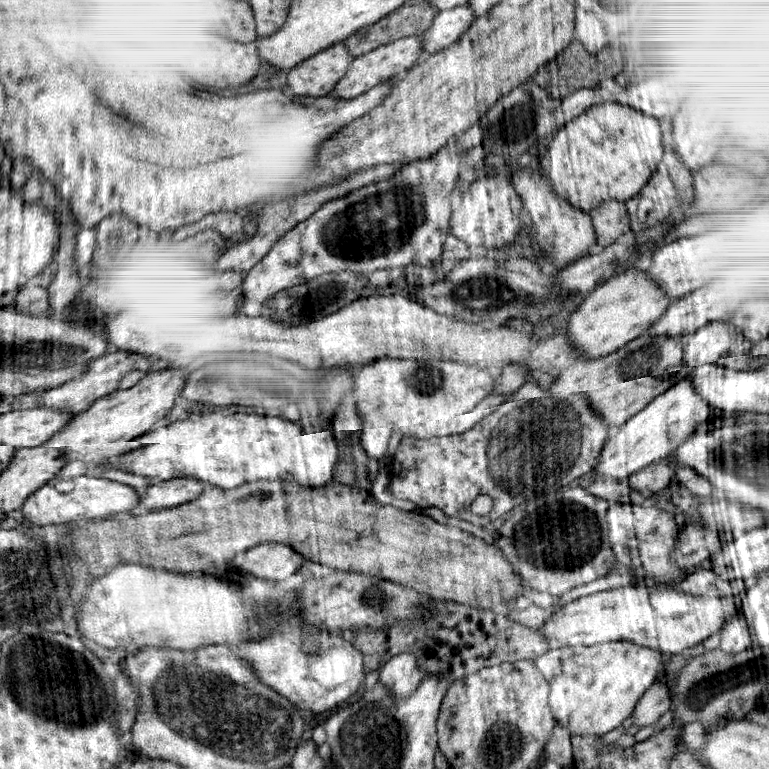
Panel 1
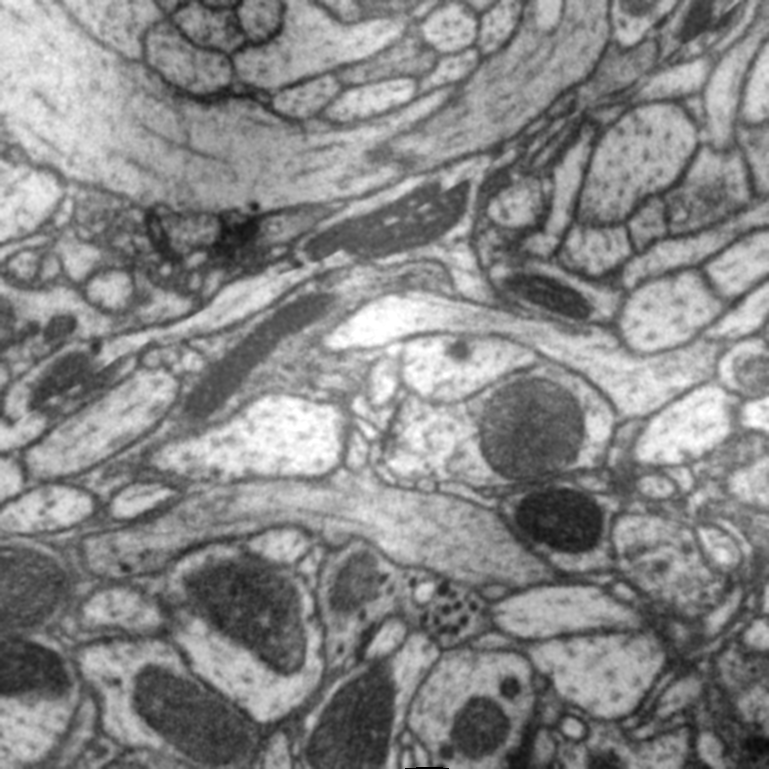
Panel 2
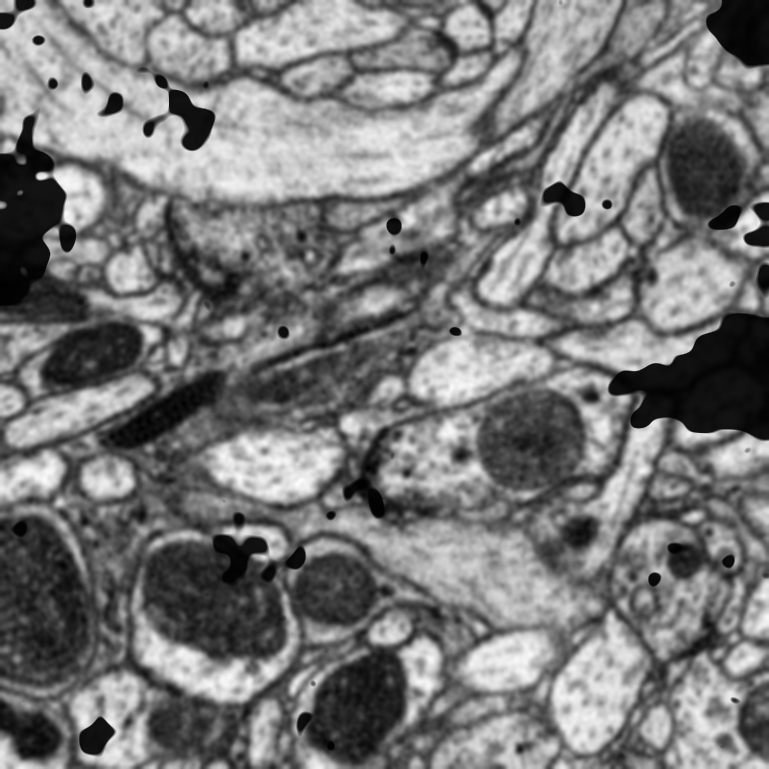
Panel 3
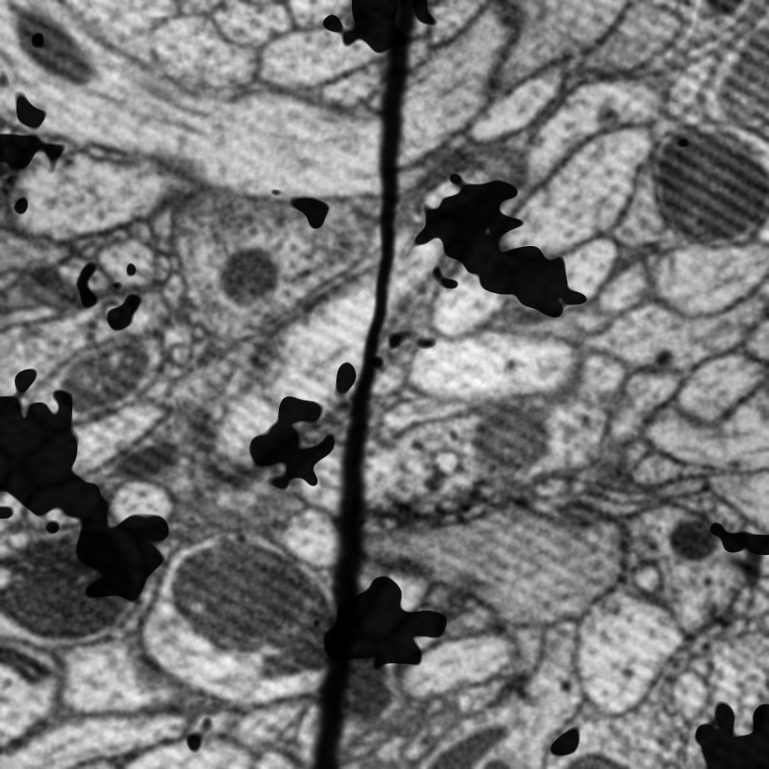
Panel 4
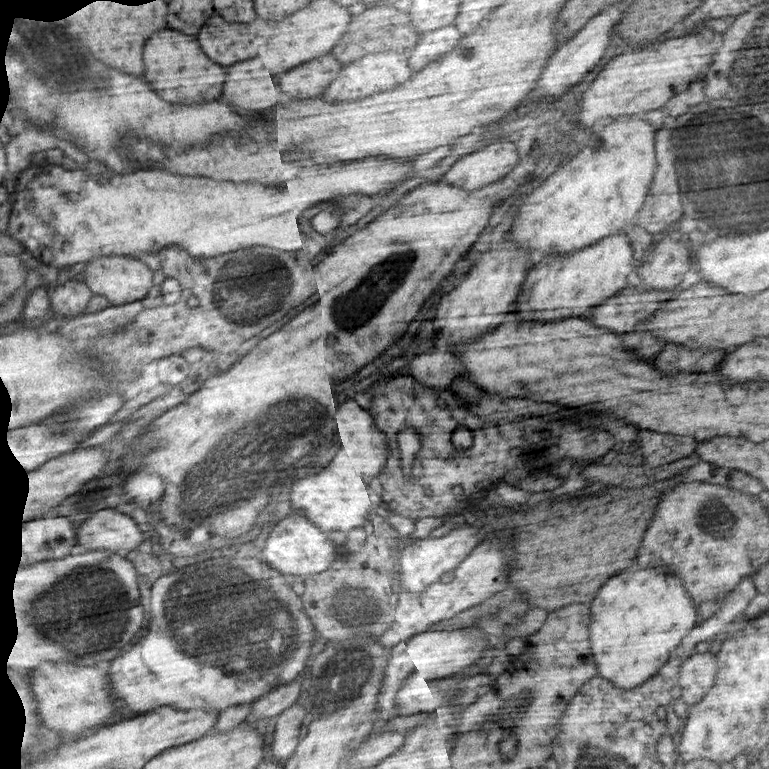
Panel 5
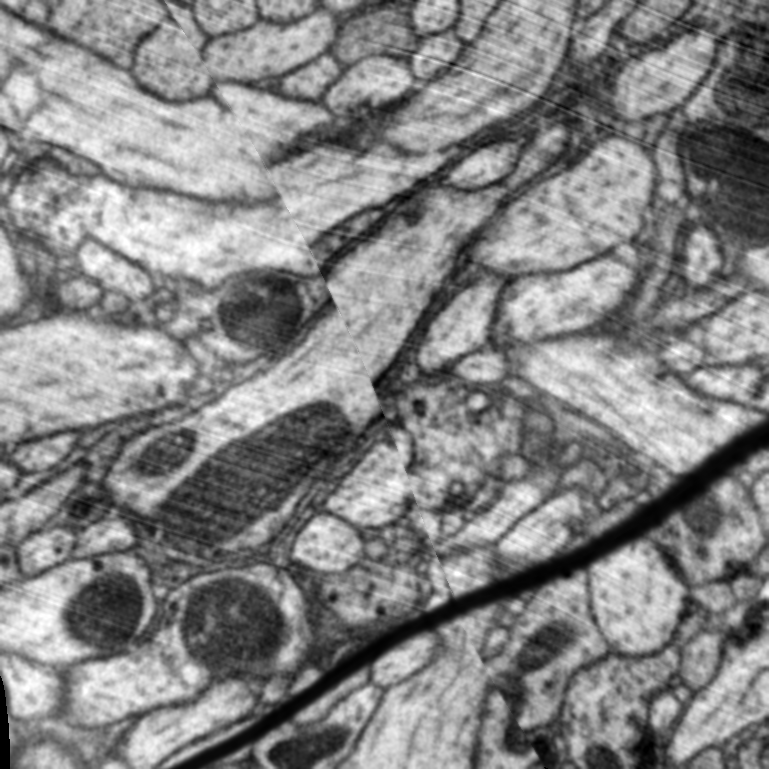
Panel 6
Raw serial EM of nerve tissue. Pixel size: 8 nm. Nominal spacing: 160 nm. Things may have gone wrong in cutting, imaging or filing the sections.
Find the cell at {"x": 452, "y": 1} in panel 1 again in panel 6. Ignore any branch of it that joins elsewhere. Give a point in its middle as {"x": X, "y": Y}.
{"x": 435, "y": 13}

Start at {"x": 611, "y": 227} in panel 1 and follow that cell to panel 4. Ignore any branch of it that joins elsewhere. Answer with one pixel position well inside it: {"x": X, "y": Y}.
{"x": 643, "y": 223}

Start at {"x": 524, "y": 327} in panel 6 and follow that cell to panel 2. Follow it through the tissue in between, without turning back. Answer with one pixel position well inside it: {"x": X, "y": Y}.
{"x": 585, "y": 250}

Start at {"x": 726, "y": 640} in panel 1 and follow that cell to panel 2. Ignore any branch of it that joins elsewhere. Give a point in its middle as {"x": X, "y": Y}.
{"x": 762, "y": 637}

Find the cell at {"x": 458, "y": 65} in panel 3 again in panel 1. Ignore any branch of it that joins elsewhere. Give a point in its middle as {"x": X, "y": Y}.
{"x": 450, "y": 25}

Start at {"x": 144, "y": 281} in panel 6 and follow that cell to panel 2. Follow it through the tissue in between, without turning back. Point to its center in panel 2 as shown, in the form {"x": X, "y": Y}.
{"x": 114, "y": 289}

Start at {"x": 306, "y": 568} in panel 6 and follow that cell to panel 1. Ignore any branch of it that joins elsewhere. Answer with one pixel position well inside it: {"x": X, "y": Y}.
{"x": 278, "y": 563}

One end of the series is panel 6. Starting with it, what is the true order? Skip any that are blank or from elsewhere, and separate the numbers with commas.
6, 5, 4, 3, 2, 1

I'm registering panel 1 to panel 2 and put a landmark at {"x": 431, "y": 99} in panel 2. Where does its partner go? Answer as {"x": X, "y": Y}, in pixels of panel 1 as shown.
{"x": 423, "y": 60}

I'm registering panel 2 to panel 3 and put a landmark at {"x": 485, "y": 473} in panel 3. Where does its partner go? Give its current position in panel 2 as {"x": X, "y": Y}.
{"x": 493, "y": 456}

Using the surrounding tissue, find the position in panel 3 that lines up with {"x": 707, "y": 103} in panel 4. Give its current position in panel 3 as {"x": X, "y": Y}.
{"x": 698, "y": 73}

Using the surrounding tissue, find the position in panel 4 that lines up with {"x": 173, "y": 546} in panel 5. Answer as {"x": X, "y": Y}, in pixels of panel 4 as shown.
{"x": 195, "y": 524}

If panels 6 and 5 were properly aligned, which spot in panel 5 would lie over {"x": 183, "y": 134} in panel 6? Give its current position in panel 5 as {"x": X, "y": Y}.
{"x": 180, "y": 134}

